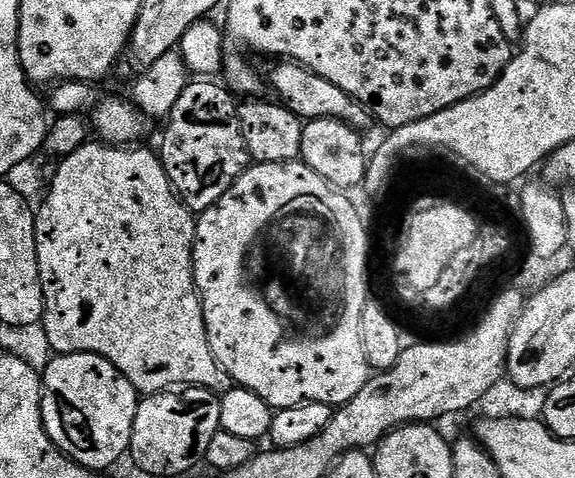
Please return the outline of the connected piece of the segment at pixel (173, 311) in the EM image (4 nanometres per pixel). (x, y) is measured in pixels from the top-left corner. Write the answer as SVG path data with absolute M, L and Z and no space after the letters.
M98 140L87 141L76 152L67 154L57 163L58 171L54 181L49 183L46 199L42 207L37 207L34 216L36 228L36 260L40 264L40 280L46 301L46 311L41 324L48 334L48 341L55 355L59 354L99 354L108 360L121 374L138 389L139 395L149 396L169 391L171 388L205 388L221 396L231 389L230 373L214 358L208 344L208 332L204 324L202 299L198 297L198 286L194 283L194 227L195 215L184 205L174 185L162 167L162 159L157 153L142 148L107 146Z

